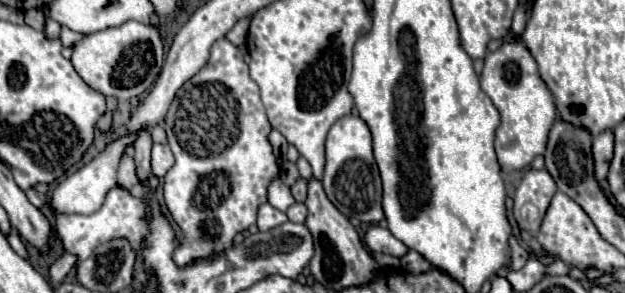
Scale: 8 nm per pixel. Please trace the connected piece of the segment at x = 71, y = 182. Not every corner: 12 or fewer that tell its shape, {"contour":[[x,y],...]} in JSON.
{"contour":[[135,136],[109,144],[59,182],[49,206],[93,214],[117,186],[117,164]]}

